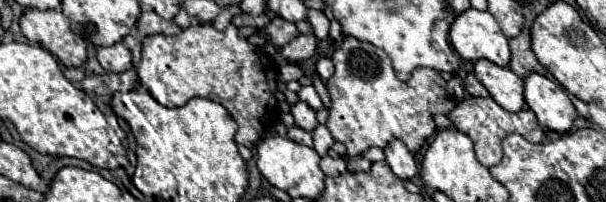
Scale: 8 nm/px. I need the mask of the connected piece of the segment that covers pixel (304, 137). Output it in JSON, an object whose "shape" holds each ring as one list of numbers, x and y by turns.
{"shape":[[291,126,287,130,287,136,299,144,305,144,305,146,313,146,313,138,311,138,311,132,299,128,299,126]]}

